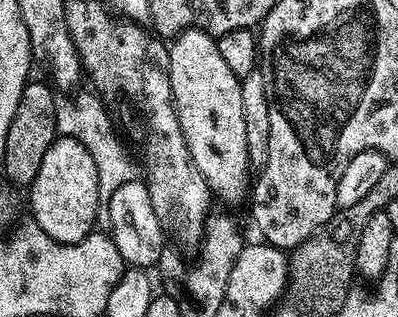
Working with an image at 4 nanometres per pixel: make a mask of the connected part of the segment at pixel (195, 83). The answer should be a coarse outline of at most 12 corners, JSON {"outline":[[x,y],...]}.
{"outline":[[204,30],[170,39],[171,101],[212,193],[246,199],[240,78]]}

